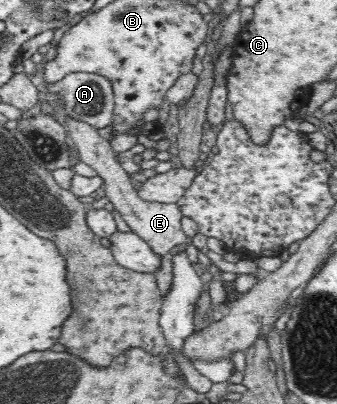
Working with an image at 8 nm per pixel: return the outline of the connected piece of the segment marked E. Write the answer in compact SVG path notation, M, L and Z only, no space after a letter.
M65 114L64 120L67 123L68 135L75 143L80 155L80 161L93 167L103 178L106 197L113 203L119 215L128 223L132 231L149 243L153 251L161 254L161 257L178 243L185 243L187 240L180 224L182 213L177 204L157 203L141 199L139 192L131 185L131 175L115 160L116 151L112 148L111 142L101 137L96 127L73 118L71 114Z

